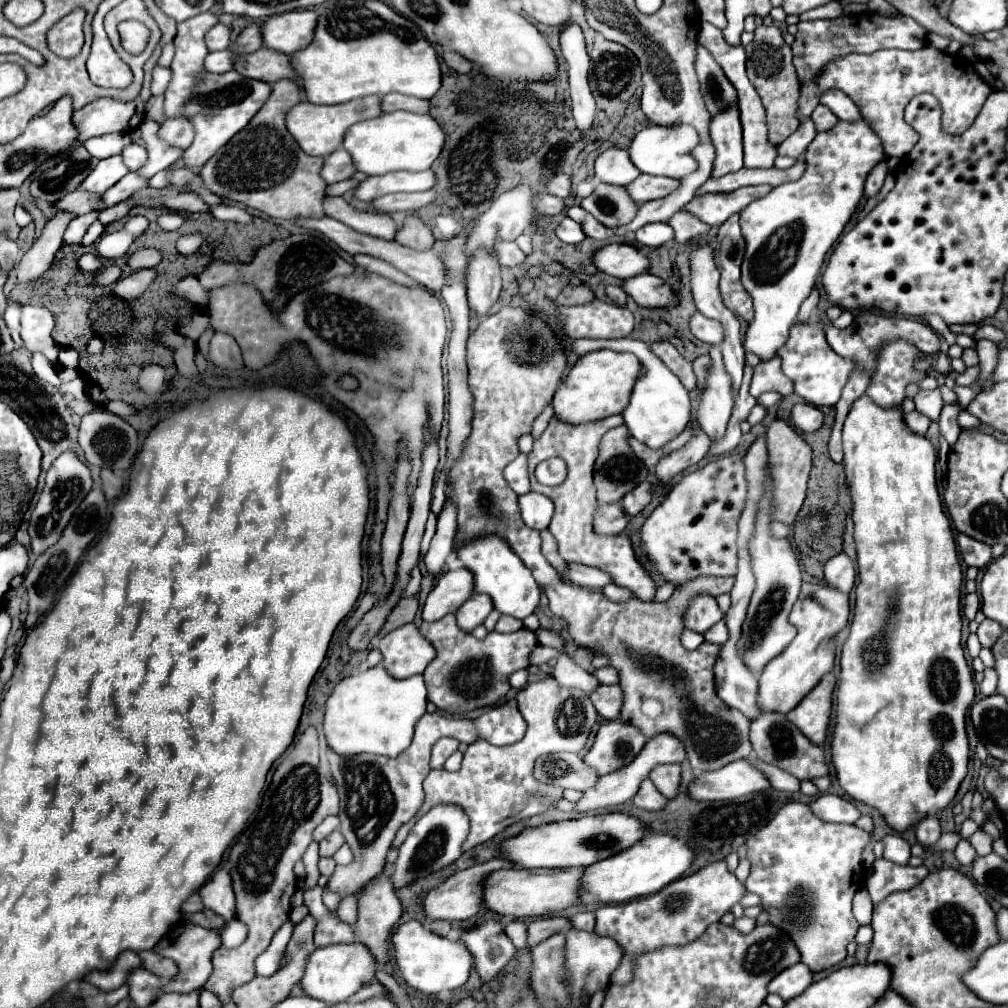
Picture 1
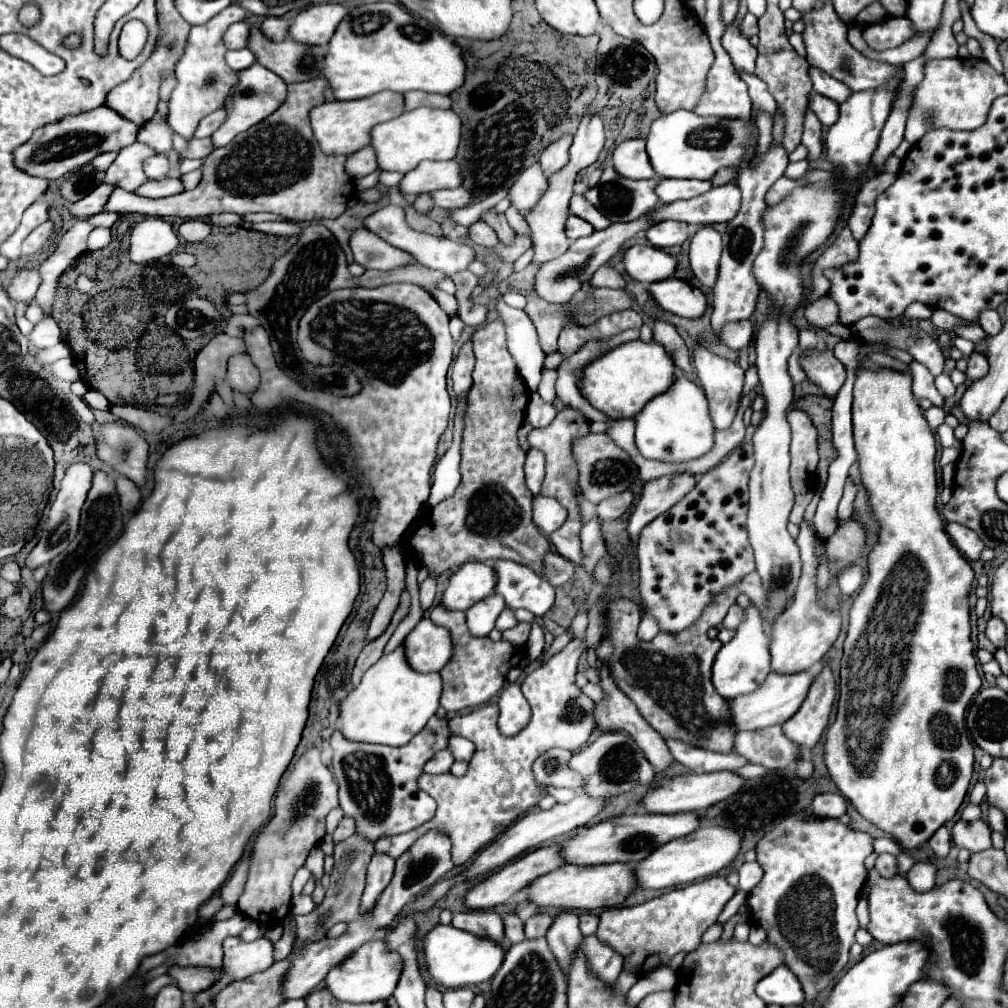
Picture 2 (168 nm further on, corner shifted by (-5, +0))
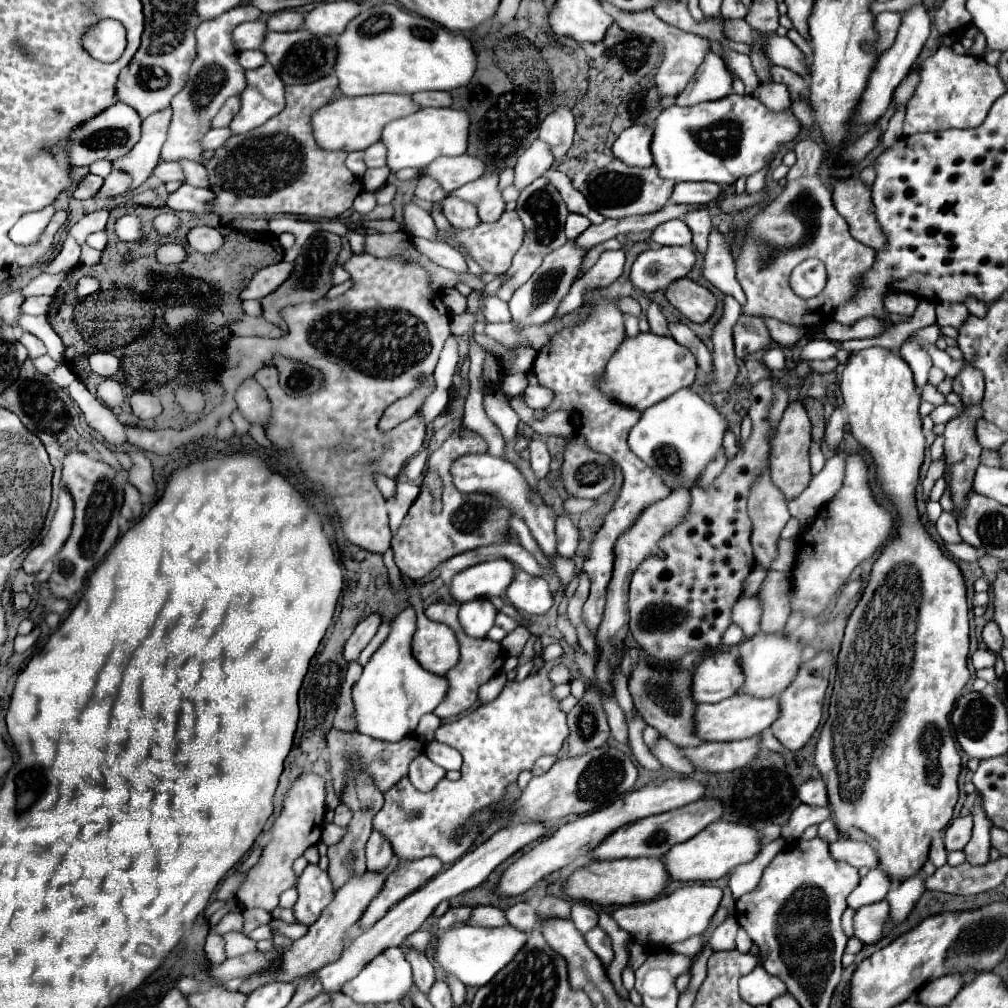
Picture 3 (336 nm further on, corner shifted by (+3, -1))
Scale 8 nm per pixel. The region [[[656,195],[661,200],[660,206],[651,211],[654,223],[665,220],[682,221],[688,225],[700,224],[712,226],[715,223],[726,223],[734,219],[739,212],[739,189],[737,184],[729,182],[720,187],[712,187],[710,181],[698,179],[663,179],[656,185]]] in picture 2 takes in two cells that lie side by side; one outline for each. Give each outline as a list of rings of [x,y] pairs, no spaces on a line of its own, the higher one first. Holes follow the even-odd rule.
[[[663,179],[656,185],[656,195],[659,196],[661,204],[673,203],[683,199],[692,199],[702,195],[711,189],[710,181],[698,179]]]
[[[729,182],[720,187],[712,187],[692,199],[660,204],[651,211],[651,218],[654,223],[674,220],[704,227],[731,221],[739,212],[739,208],[739,189],[737,184]]]

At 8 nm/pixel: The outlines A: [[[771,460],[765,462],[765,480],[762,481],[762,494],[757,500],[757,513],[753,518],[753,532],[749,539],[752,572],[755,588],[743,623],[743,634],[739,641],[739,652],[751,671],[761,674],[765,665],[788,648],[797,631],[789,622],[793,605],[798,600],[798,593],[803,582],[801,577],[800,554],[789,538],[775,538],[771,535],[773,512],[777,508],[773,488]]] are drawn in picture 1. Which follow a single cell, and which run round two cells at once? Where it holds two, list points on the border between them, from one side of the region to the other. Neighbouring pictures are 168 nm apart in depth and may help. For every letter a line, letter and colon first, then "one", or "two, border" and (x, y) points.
A: one

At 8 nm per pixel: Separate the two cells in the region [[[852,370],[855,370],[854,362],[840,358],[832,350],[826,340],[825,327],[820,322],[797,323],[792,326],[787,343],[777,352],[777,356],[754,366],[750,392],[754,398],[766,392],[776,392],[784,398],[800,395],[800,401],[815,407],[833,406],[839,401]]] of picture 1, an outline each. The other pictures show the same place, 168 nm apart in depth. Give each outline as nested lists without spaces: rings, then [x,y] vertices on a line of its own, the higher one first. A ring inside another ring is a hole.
[[[818,321],[795,324],[790,330],[787,343],[777,352],[782,360],[782,371],[794,383],[796,397],[815,407],[833,406],[839,401],[842,388],[848,382],[850,372],[855,370],[854,362],[840,358],[826,340],[825,327]]]
[[[779,356],[754,366],[750,392],[754,398],[766,392],[776,392],[784,398],[788,398],[787,395],[794,397],[794,383],[783,373]]]

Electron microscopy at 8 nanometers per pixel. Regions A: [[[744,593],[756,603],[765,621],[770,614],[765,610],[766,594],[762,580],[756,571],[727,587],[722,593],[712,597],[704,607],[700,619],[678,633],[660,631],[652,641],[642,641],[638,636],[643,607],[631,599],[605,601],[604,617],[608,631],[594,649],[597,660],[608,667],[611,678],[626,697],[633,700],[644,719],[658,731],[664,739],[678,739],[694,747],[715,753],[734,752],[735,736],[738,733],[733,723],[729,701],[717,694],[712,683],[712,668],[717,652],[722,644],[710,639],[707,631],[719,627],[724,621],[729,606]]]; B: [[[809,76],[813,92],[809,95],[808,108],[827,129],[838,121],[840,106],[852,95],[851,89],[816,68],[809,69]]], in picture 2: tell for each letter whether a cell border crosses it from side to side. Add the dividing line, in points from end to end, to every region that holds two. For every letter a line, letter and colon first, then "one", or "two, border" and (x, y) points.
A: one
B: two, border (813, 92), (816, 91), (840, 105)

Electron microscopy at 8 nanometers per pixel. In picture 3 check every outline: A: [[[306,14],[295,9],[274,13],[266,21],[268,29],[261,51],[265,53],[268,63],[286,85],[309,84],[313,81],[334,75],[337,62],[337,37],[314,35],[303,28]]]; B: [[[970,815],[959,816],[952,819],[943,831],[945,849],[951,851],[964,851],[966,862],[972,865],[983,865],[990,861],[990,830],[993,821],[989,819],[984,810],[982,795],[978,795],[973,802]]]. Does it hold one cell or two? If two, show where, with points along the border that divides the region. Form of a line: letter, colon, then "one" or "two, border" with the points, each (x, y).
A: two, border (302, 27), (290, 31), (268, 31)
B: two, border (970, 814), (972, 820), (971, 837), (964, 846), (964, 850)

